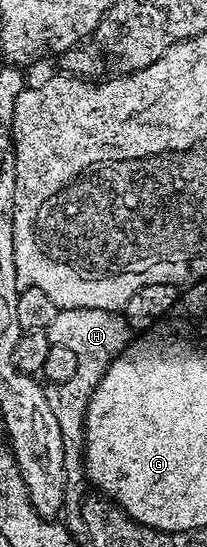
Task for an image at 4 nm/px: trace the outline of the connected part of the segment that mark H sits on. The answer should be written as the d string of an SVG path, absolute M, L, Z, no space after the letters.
M64 308L58 311L56 318L45 328L51 344L64 346L76 354L76 374L68 381L57 385L58 396L50 396L52 411L56 414L57 425L66 438L86 435L86 411L88 402L108 366L130 344L132 329L121 311L96 310L95 308Z

